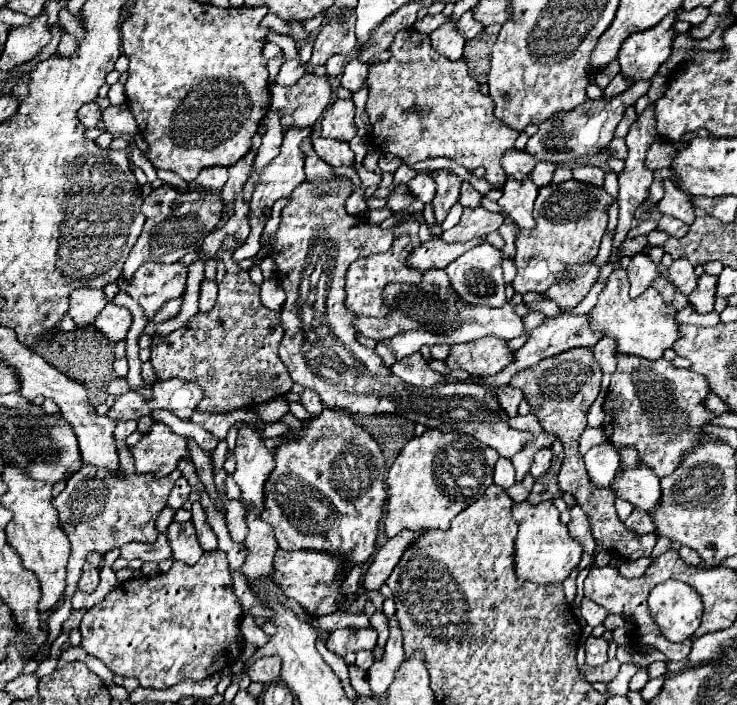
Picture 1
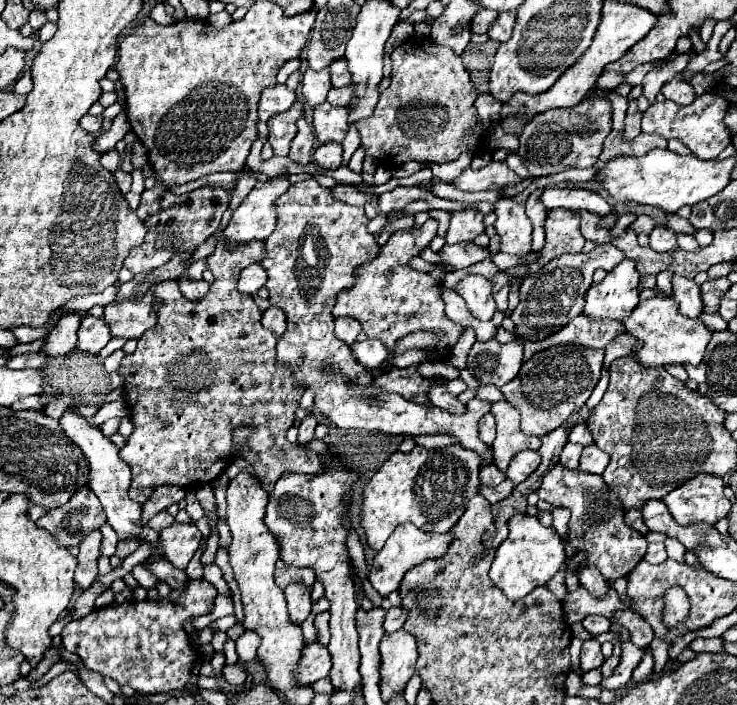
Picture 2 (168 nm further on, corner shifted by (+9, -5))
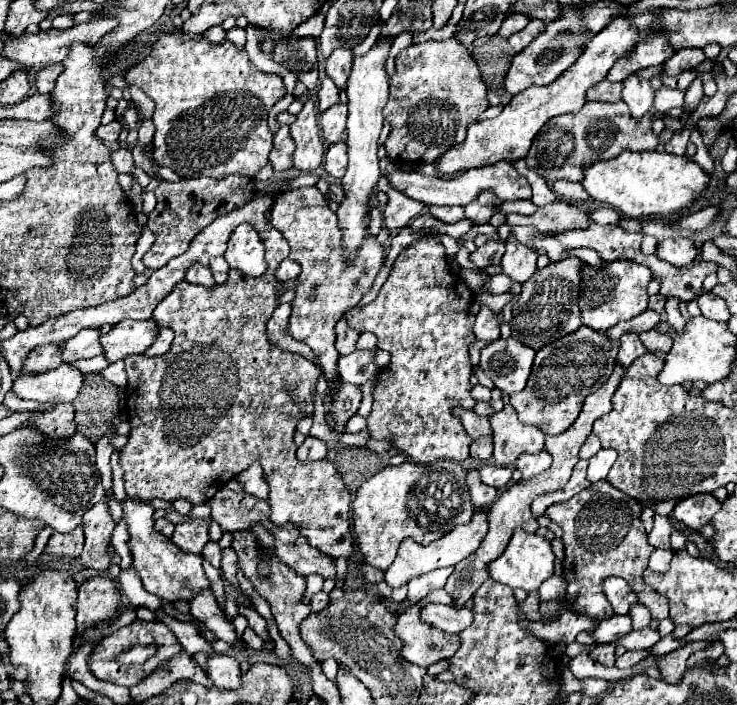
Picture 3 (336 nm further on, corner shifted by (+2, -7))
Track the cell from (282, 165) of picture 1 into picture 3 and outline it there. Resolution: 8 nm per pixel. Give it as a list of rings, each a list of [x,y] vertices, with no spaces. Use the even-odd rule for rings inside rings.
[[[248,223],[234,229],[224,259],[230,269],[240,269],[250,277],[260,277],[268,269],[264,261],[264,243]]]

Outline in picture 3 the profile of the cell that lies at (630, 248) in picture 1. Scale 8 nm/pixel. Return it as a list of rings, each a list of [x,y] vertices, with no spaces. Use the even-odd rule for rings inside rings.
[[[576,257],[550,263],[544,269],[538,269],[524,285],[522,293],[514,303],[514,317],[510,321],[512,327],[512,339],[524,343],[526,347],[532,347],[534,351],[542,349],[550,341],[556,341],[572,331],[576,331],[580,321],[580,309],[576,305],[578,301],[578,285],[580,285],[580,269],[584,263]]]

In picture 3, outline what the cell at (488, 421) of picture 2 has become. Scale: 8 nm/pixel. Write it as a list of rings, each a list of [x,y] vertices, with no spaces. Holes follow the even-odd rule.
[[[480,437],[470,445],[470,457],[476,461],[486,461],[492,457],[492,439]]]

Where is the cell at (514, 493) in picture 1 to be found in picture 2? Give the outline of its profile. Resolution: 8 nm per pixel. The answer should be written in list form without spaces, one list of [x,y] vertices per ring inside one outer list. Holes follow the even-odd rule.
[[[505,479],[501,485],[497,487],[485,487],[481,485],[479,487],[479,493],[489,501],[489,503],[499,503],[503,499],[507,499],[507,495],[511,495],[511,491],[515,489],[515,483],[511,483],[509,479]]]

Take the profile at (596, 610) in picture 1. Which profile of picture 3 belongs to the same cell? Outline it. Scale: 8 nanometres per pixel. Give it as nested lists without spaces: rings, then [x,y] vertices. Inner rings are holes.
[[[614,615],[598,625],[594,631],[594,641],[596,643],[614,643],[620,637],[628,635],[632,631],[632,619],[630,615]]]

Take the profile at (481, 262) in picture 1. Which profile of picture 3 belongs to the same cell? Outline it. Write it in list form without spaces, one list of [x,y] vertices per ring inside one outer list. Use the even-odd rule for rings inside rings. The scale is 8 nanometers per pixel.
[[[480,307],[480,313],[476,315],[474,335],[476,335],[478,341],[486,341],[486,343],[492,343],[492,341],[500,339],[498,317],[496,317],[496,313],[490,311],[488,307]]]

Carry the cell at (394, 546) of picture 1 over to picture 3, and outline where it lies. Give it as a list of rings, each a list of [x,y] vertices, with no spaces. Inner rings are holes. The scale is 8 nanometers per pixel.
[[[488,507],[476,509],[474,517],[472,517],[472,521],[468,525],[458,525],[454,531],[446,533],[444,537],[440,537],[438,541],[434,541],[434,543],[430,543],[426,547],[420,545],[420,543],[416,543],[416,541],[412,541],[412,539],[404,539],[400,543],[400,549],[398,549],[398,555],[396,555],[394,563],[384,571],[386,583],[392,589],[398,589],[398,587],[406,585],[414,577],[420,577],[420,575],[430,573],[430,571],[440,569],[440,567],[452,567],[452,565],[460,563],[462,559],[466,559],[468,555],[472,555],[480,547],[480,543],[482,543],[482,539],[486,535],[486,529],[488,529],[486,515],[488,515]]]

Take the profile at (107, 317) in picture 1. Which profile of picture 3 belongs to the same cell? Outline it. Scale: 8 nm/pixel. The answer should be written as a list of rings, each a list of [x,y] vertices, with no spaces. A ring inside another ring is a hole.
[[[82,329],[78,335],[74,335],[72,339],[64,341],[60,345],[62,361],[64,363],[74,363],[78,359],[92,359],[92,357],[100,355],[102,345],[100,345],[98,339],[100,339],[98,329]]]

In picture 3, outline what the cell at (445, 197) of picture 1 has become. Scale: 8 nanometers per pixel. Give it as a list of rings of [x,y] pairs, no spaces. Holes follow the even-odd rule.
[[[422,237],[422,239],[414,241],[410,247],[406,247],[406,249],[402,251],[402,255],[394,261],[394,267],[392,267],[392,271],[390,271],[386,283],[382,285],[378,297],[376,297],[372,303],[368,303],[366,307],[354,307],[354,309],[350,309],[350,311],[344,315],[344,317],[348,319],[348,325],[350,325],[352,329],[356,329],[358,333],[364,333],[364,331],[374,333],[376,339],[378,339],[376,347],[390,353],[390,363],[388,363],[388,367],[380,369],[380,371],[378,371],[378,377],[376,377],[374,405],[372,405],[372,413],[370,413],[368,419],[366,419],[366,423],[368,423],[368,433],[370,433],[372,439],[386,439],[386,441],[390,441],[396,449],[400,449],[404,455],[408,455],[408,457],[410,457],[414,463],[418,463],[418,465],[430,465],[430,463],[434,463],[434,461],[438,461],[438,459],[452,459],[452,461],[462,463],[462,461],[468,457],[468,447],[470,447],[472,439],[470,439],[470,435],[462,429],[462,421],[460,421],[458,417],[454,417],[452,409],[454,409],[454,407],[462,407],[462,409],[472,411],[474,405],[476,405],[476,399],[470,395],[470,391],[472,391],[472,385],[470,385],[472,363],[470,363],[470,357],[468,357],[468,343],[476,341],[476,337],[474,337],[474,333],[472,333],[474,315],[470,313],[470,307],[472,307],[472,289],[468,289],[468,287],[460,281],[458,273],[452,273],[448,261],[446,261],[444,245],[442,245],[438,239],[434,239],[434,237]]]

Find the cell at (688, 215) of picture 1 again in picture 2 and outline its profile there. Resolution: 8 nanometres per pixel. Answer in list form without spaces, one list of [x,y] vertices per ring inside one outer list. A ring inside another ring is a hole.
[[[677,233],[677,243],[679,243],[679,247],[685,249],[685,251],[695,251],[695,249],[699,249],[699,243],[695,241],[695,237],[693,237],[693,235],[687,235],[687,233]]]

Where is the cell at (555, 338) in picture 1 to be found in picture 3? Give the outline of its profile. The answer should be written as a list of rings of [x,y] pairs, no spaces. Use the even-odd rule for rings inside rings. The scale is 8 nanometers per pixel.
[[[648,309],[646,313],[640,313],[638,317],[634,317],[634,321],[620,321],[618,325],[614,325],[612,329],[606,331],[606,337],[618,341],[622,333],[644,333],[644,331],[654,329],[660,319],[662,319],[660,313]]]

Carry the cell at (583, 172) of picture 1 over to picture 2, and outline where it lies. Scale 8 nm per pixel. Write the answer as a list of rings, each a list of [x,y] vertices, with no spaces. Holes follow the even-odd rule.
[[[547,187],[543,193],[543,205],[547,209],[567,207],[575,211],[591,211],[591,213],[613,213],[611,205],[591,189],[581,187]]]

